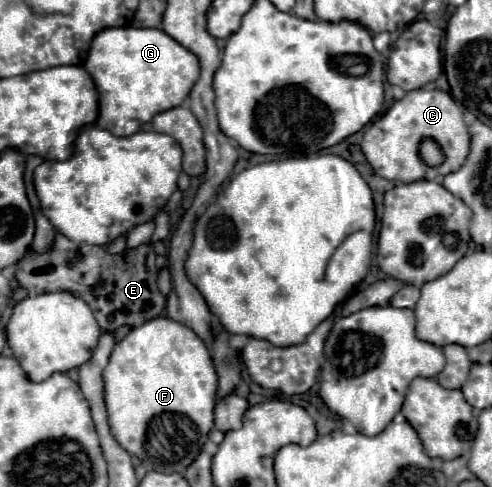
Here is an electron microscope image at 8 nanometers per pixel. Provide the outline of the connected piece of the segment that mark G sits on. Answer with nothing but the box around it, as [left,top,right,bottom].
[84,28,200,136]

